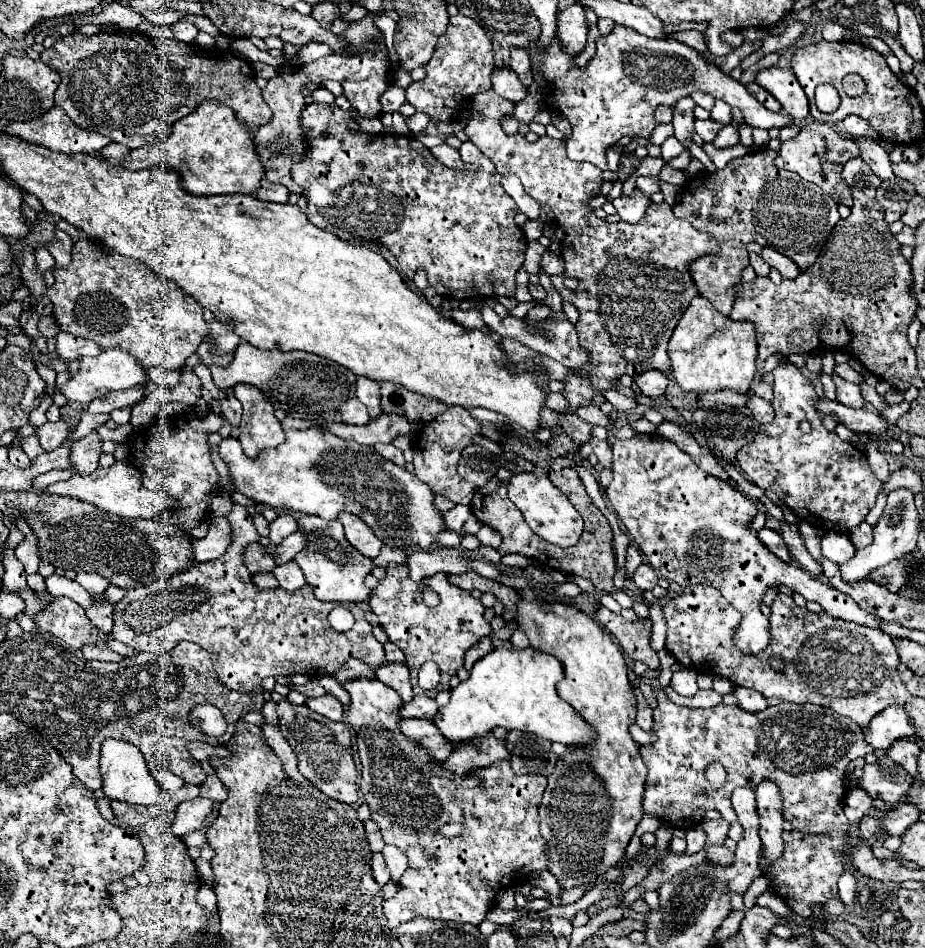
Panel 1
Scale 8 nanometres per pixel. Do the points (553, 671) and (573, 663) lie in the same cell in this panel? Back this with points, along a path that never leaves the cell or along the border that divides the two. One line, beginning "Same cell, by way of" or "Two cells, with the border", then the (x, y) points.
Two cells, with the border (531, 646), (535, 650), (556, 656), (563, 663), (565, 675), (564, 680), (557, 684), (557, 694), (561, 697), (561, 700), (568, 702), (572, 707)

